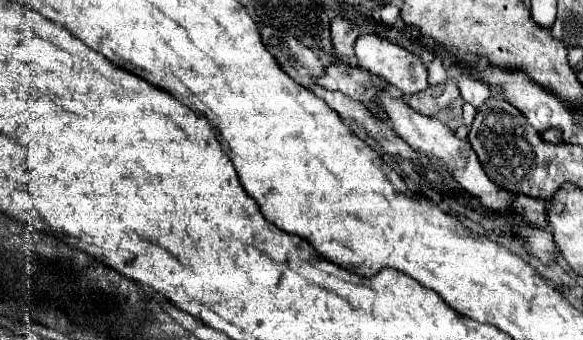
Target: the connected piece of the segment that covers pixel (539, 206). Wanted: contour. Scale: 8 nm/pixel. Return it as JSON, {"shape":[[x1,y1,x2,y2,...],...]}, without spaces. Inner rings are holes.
{"shape":[[516,193,516,213,524,213,524,219,530,223,536,223,540,229,546,229,546,203,542,199,534,199,528,195,518,195]]}

